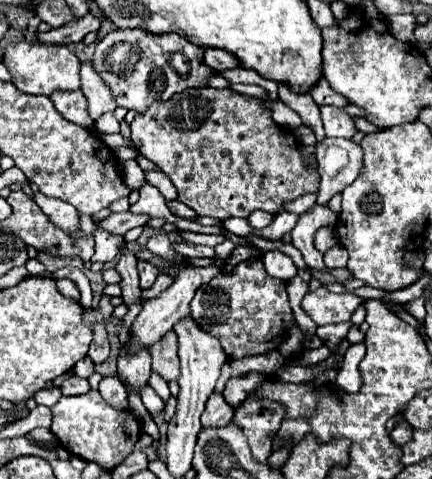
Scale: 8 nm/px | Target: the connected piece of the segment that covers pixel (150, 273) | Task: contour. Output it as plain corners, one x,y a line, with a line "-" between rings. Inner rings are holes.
138,262
138,274
140,274
140,288
142,290
146,290
146,288
150,288
152,284
154,284
154,280
156,280
156,274
158,274
160,270
156,270
156,266
152,266
152,264
148,264
148,262

